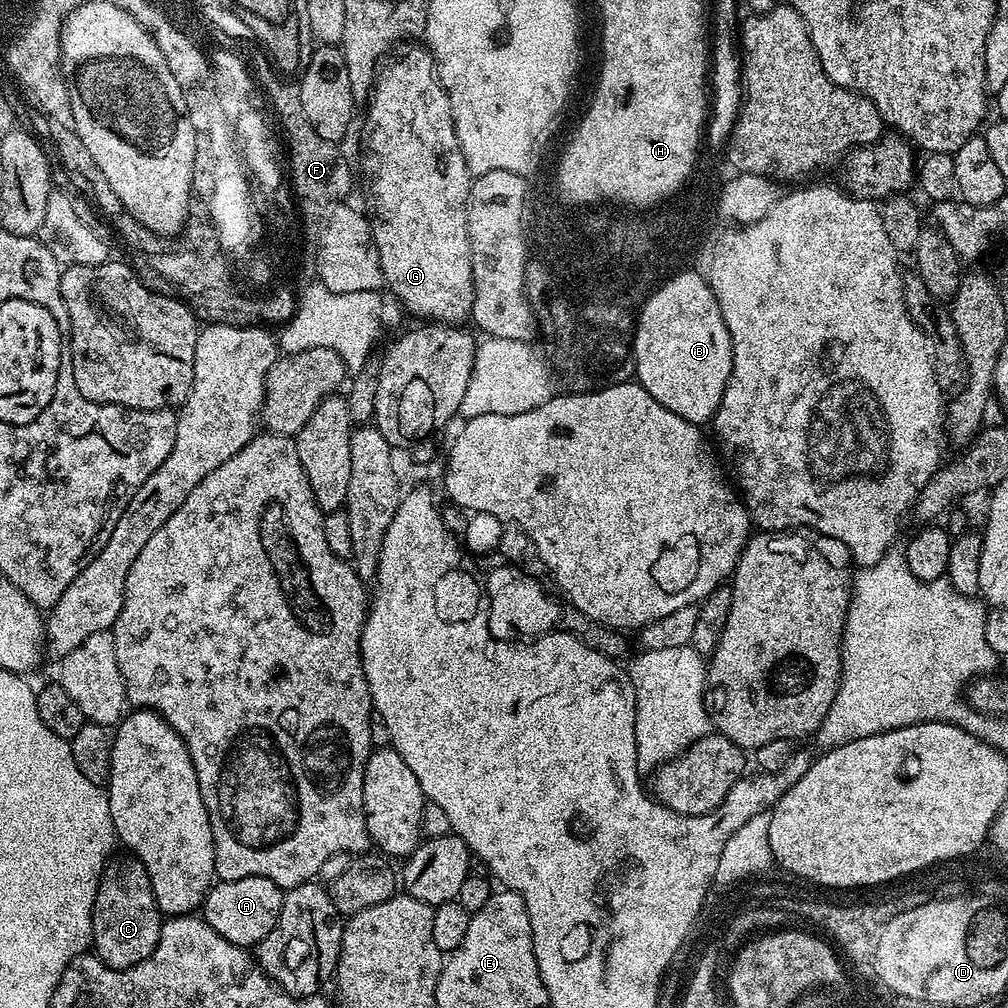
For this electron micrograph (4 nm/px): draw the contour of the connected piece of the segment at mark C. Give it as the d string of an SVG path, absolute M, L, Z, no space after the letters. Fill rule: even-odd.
M113 855L104 868L103 874L100 875L100 885L96 891L94 910L92 911L91 947L94 949L95 956L107 968L117 970L138 966L142 962L146 962L146 958L150 958L150 954L154 954L154 950L158 946L162 923L162 913L156 905L156 899L150 886L150 878L146 874L142 862L134 855L123 855Z

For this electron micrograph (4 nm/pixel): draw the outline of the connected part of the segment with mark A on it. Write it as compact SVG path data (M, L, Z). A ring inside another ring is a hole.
M251 876L241 880L220 880L213 883L202 905L202 918L231 944L255 946L278 922L284 892L270 878Z

